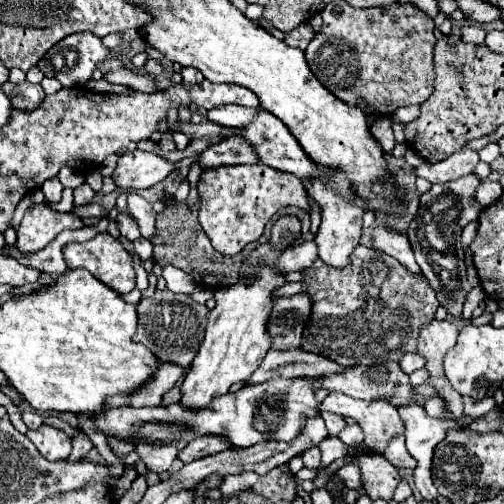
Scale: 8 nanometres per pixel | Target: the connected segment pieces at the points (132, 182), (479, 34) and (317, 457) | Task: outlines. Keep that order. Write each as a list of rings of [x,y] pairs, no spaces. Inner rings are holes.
[[[134,149],[120,155],[116,171],[112,173],[112,179],[124,191],[140,191],[160,183],[174,169],[176,165],[172,161],[150,151]]]
[[[468,25],[462,27],[462,39],[470,43],[484,43],[486,39],[486,29],[482,25]]]
[[[312,447],[310,451],[304,451],[304,453],[302,453],[302,459],[304,459],[304,467],[306,467],[306,469],[318,469],[320,463],[322,463],[320,447]]]

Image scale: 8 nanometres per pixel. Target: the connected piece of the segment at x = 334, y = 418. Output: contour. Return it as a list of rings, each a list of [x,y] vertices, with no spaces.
[[[322,413],[324,421],[326,421],[326,429],[328,429],[328,435],[330,437],[336,437],[344,427],[346,427],[346,421],[342,415],[334,415],[334,413]]]

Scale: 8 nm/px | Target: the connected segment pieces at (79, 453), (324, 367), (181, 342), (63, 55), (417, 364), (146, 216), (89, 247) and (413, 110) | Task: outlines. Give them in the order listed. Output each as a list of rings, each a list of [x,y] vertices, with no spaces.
[[[76,435],[72,441],[74,441],[74,449],[72,449],[72,453],[70,453],[70,457],[66,461],[80,461],[80,459],[84,459],[88,455],[88,451],[94,447],[92,441],[86,435]]]
[[[290,349],[290,351],[270,351],[266,361],[260,369],[248,379],[248,383],[262,383],[272,377],[326,377],[332,373],[344,373],[346,367],[340,363],[326,359],[322,355],[312,355],[304,349]]]
[[[156,291],[150,299],[142,299],[138,303],[138,333],[136,341],[148,345],[152,353],[160,357],[164,363],[180,363],[190,365],[192,357],[196,357],[196,349],[204,337],[204,327],[208,321],[206,305],[196,305],[190,295],[180,295],[172,291]]]
[[[74,33],[70,37],[64,37],[64,41],[58,41],[46,55],[44,61],[40,61],[40,69],[46,73],[46,77],[56,77],[64,87],[82,87],[96,69],[98,63],[112,57],[112,51],[102,43],[102,39],[94,33]]]
[[[410,353],[410,355],[404,355],[402,359],[400,359],[400,367],[402,367],[402,371],[404,373],[412,373],[412,371],[416,371],[416,369],[422,369],[426,365],[426,361],[424,361],[424,357],[420,357],[418,353]]]
[[[128,193],[128,211],[132,213],[132,217],[136,217],[142,237],[150,239],[154,233],[154,219],[156,219],[152,205],[138,193]]]
[[[108,231],[98,233],[94,239],[84,241],[84,243],[68,243],[68,245],[64,245],[62,253],[64,253],[64,259],[70,269],[72,267],[86,267],[96,279],[100,279],[104,285],[108,285],[110,289],[114,289],[120,295],[130,293],[136,287],[136,275],[134,275],[134,269],[130,263],[130,253]]]
[[[416,105],[414,107],[400,107],[400,109],[396,109],[394,119],[398,123],[410,123],[410,121],[414,121],[416,115],[418,115],[418,107]]]

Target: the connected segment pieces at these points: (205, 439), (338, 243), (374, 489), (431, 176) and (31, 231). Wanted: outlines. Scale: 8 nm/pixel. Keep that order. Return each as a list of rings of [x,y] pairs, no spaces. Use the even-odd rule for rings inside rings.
[[[200,435],[200,437],[196,437],[194,441],[190,441],[190,443],[178,453],[178,457],[180,457],[184,463],[190,463],[190,461],[194,461],[194,459],[202,459],[202,457],[208,457],[208,455],[214,455],[214,453],[220,453],[220,451],[226,451],[226,449],[230,449],[228,437]]]
[[[306,181],[304,185],[308,189],[308,195],[322,207],[322,225],[316,233],[316,245],[320,249],[320,259],[332,267],[338,267],[338,269],[348,267],[350,255],[360,245],[364,209],[352,201],[344,201],[338,193],[334,193],[326,185],[320,185],[320,181]]]
[[[366,451],[360,457],[352,457],[352,459],[336,459],[334,463],[330,463],[326,467],[326,473],[322,473],[320,477],[316,477],[312,481],[316,485],[316,489],[324,487],[328,477],[332,473],[336,473],[344,463],[356,463],[360,467],[360,473],[362,473],[362,479],[364,479],[364,487],[366,487],[366,495],[372,501],[376,501],[376,499],[390,501],[394,497],[396,485],[400,481],[398,469],[384,455],[378,455],[374,451]]]
[[[458,149],[452,157],[440,161],[440,163],[422,163],[418,167],[414,167],[414,175],[416,177],[424,177],[430,183],[448,183],[454,181],[458,177],[470,175],[474,173],[476,165],[478,165],[478,151],[470,151],[470,149]]]
[[[32,205],[26,209],[24,219],[20,223],[18,231],[18,249],[24,253],[36,253],[42,251],[50,241],[56,239],[58,233],[66,229],[82,229],[84,221],[78,217],[72,217],[72,213],[60,213],[50,209],[48,205]]]

